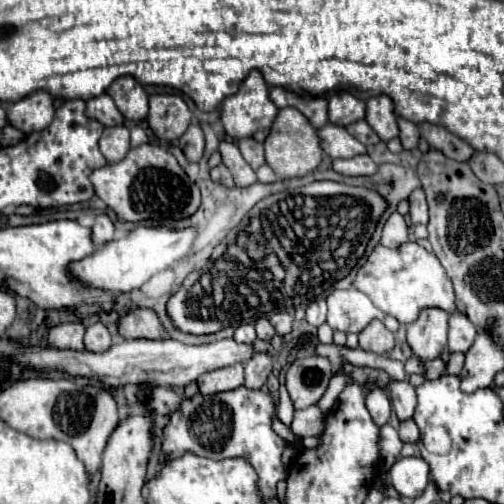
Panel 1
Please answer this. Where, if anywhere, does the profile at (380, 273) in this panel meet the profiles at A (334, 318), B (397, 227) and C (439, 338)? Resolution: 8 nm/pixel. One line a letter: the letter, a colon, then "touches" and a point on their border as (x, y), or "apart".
A: touches (370, 299)
B: touches (393, 248)
C: touches (429, 306)

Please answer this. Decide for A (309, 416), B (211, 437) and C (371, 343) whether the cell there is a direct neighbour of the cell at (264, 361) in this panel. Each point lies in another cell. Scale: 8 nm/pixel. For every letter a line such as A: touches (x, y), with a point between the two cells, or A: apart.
A: apart
B: touches (252, 388)
C: apart

